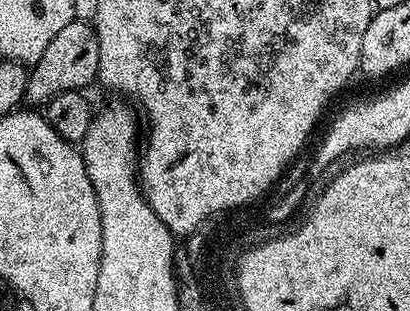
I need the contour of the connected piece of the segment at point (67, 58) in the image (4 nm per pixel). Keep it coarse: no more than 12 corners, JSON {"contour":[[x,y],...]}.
{"contour":[[76,19],[62,28],[28,71],[24,102],[98,78],[95,27]]}

